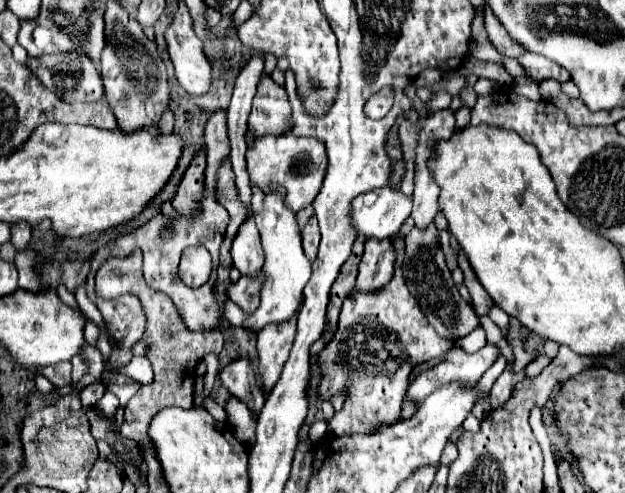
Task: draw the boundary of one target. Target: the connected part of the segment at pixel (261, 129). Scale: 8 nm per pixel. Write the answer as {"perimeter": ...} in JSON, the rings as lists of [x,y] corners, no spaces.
{"perimeter":[[[264,76],[258,82],[258,92],[248,118],[248,130],[256,136],[280,136],[292,130],[292,108],[286,90],[270,76]]]}

